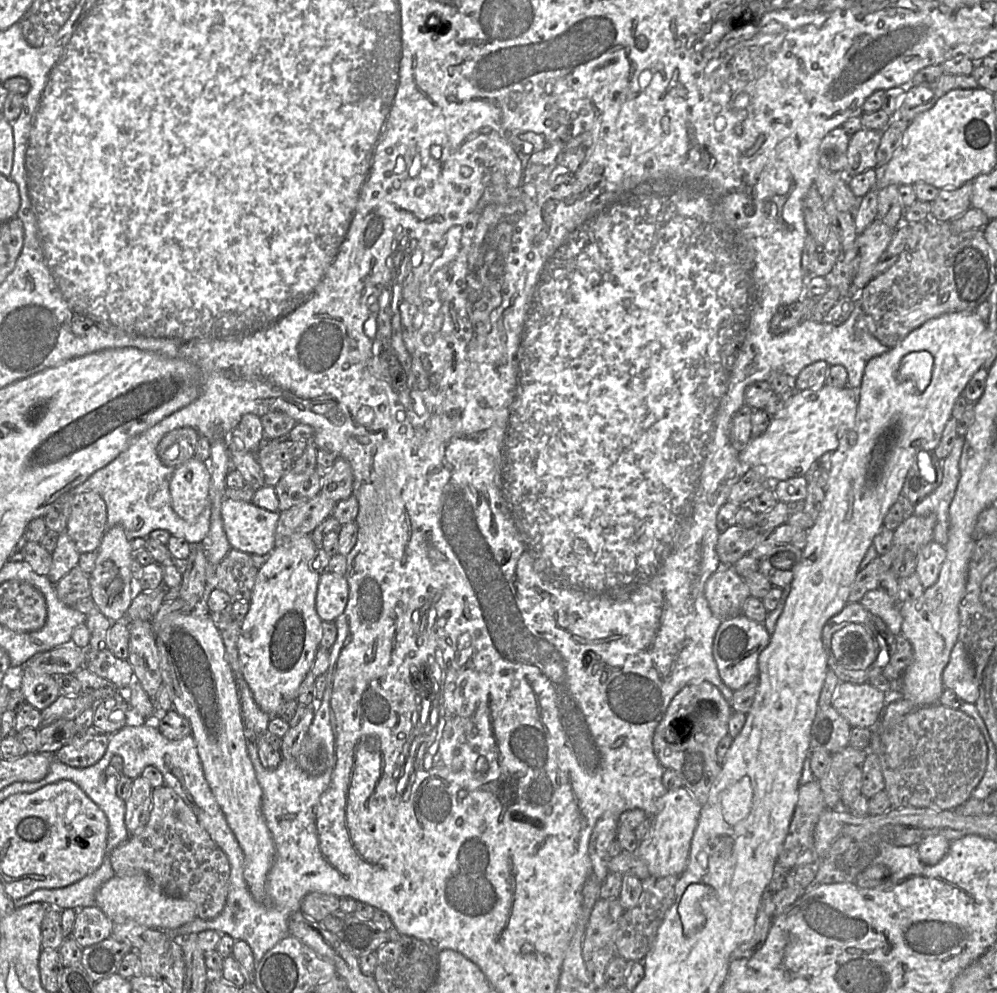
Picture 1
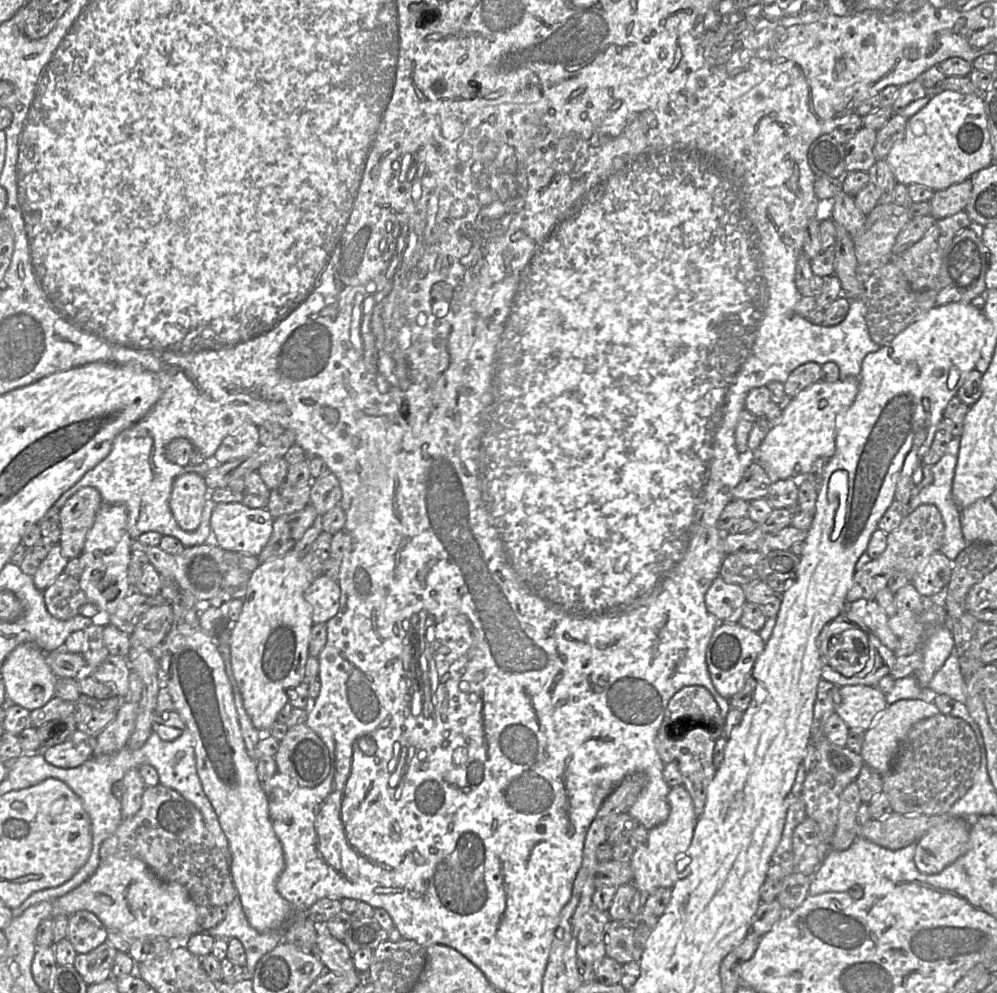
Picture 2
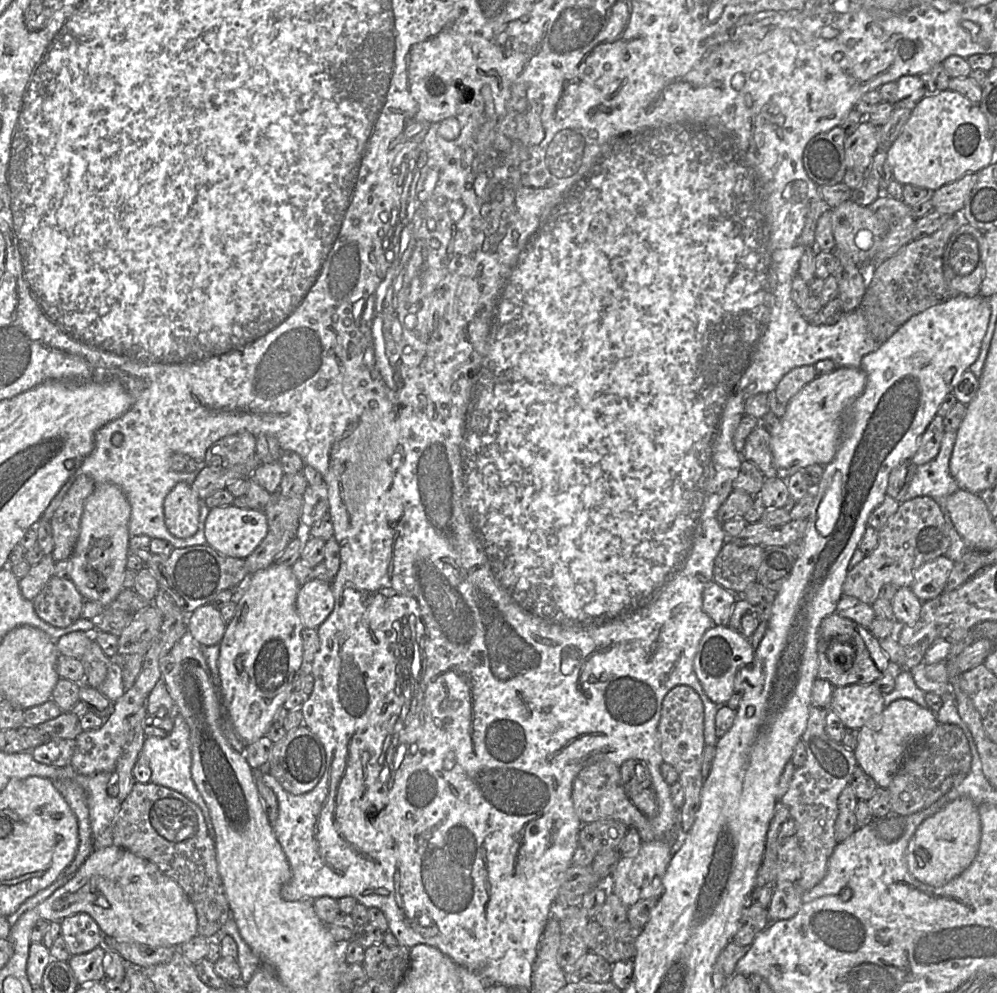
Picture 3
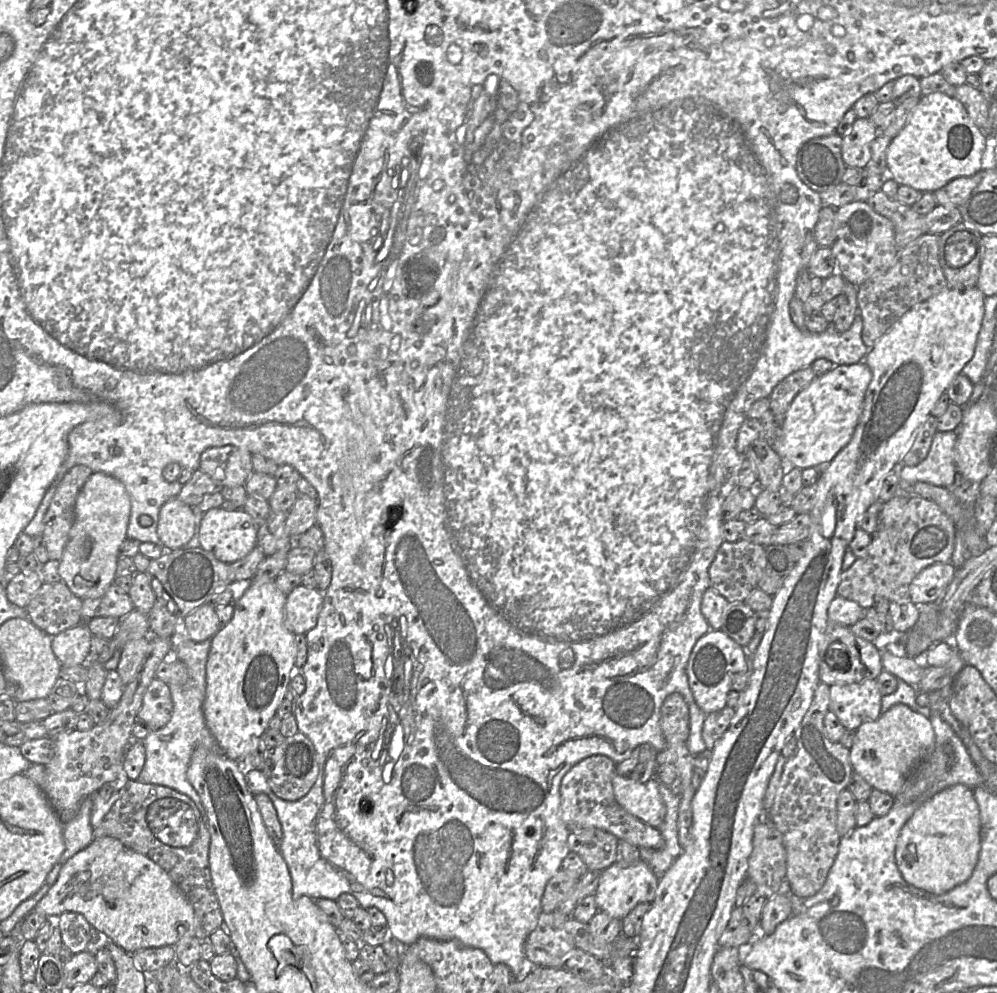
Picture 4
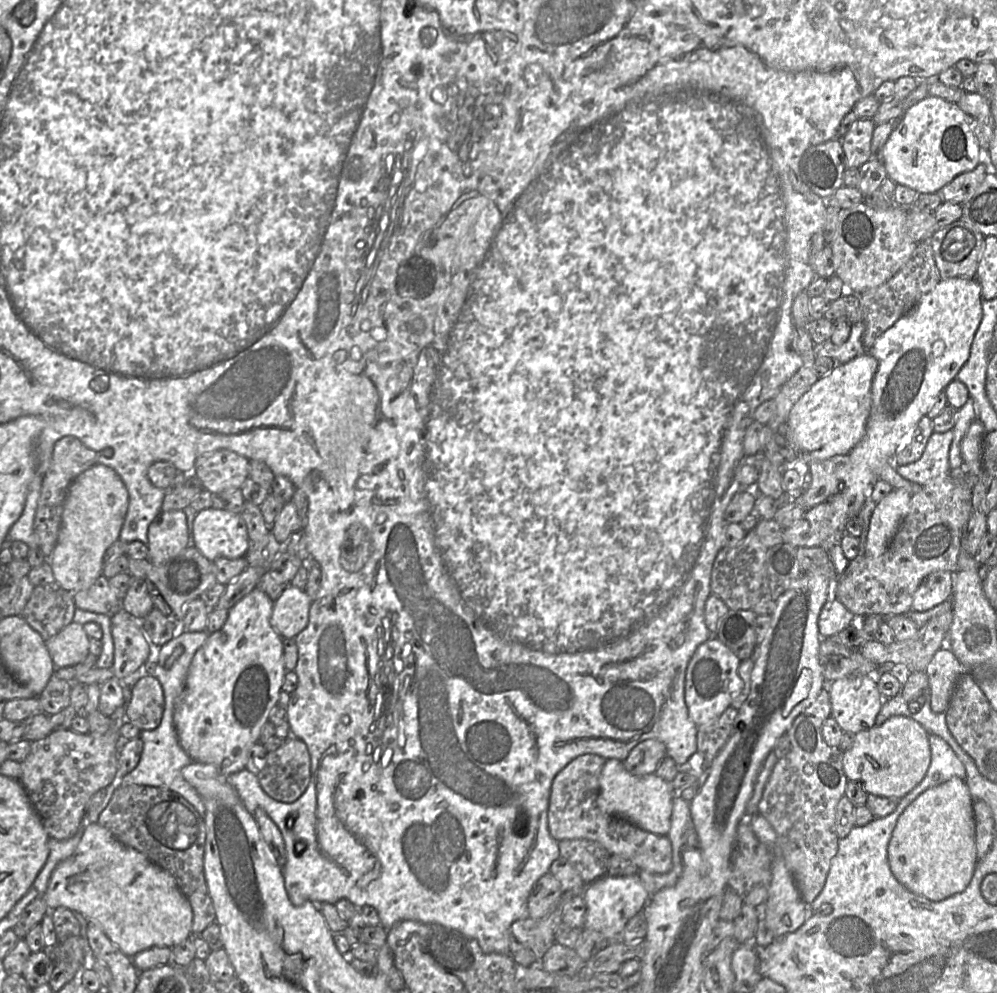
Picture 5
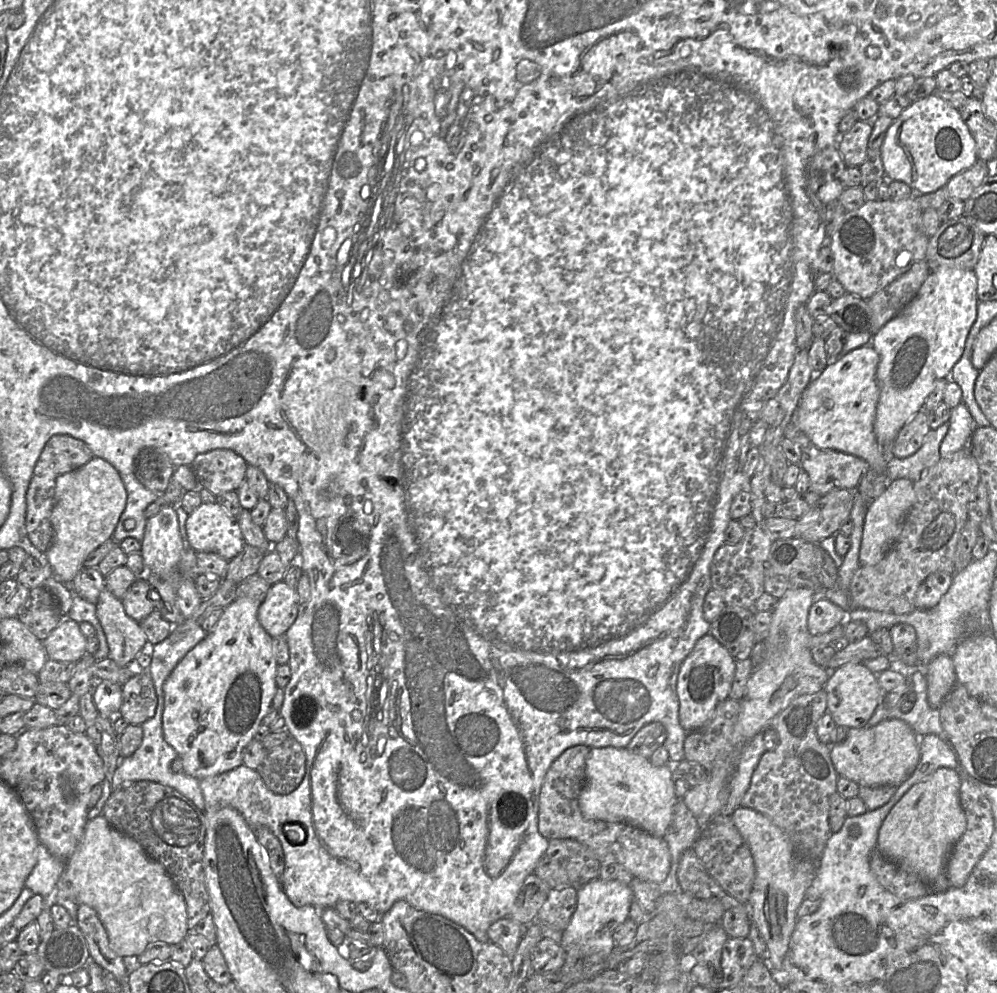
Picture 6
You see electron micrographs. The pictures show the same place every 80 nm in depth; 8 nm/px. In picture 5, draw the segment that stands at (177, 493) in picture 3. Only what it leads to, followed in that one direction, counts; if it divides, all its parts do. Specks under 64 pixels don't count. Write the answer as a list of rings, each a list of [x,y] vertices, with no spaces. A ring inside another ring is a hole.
[[[183,510],[161,511],[148,527],[148,560],[152,565],[164,564],[178,556],[188,544],[187,516]]]

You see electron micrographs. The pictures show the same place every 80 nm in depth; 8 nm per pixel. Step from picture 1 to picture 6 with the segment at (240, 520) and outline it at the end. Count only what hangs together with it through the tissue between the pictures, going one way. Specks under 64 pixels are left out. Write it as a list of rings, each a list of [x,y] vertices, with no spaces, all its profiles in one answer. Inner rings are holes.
[[[216,502],[202,503],[185,523],[192,550],[214,553],[226,561],[235,558],[245,545],[238,518]]]

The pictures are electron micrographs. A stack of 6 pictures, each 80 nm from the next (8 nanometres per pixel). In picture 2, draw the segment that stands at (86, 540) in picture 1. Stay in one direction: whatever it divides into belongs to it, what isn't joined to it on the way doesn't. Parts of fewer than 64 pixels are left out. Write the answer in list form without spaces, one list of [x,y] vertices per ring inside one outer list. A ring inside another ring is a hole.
[[[83,487],[73,494],[59,512],[61,535],[59,545],[68,559],[78,558],[83,551],[87,533],[92,528],[102,505],[97,489]]]

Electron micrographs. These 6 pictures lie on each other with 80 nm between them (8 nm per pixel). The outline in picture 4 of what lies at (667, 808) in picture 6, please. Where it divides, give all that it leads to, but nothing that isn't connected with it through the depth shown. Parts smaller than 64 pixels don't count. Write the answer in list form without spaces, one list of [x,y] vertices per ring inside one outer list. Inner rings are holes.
[[[615,773],[612,784],[615,799],[623,809],[654,828],[662,825],[666,806],[657,777],[640,783]]]

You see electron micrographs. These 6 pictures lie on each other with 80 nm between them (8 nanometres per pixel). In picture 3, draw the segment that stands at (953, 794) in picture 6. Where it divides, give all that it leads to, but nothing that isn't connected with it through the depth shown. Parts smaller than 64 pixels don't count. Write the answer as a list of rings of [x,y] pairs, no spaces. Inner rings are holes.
[[[968,797],[957,798],[927,817],[909,841],[905,861],[920,882],[941,887],[963,873],[977,855],[981,838],[978,806]]]

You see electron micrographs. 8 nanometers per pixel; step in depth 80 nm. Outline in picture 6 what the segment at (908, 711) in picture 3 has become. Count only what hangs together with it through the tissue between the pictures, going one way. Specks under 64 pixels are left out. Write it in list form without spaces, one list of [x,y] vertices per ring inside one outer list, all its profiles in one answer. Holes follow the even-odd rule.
[[[887,719],[875,726],[848,729],[845,740],[830,746],[830,757],[839,777],[854,781],[859,786],[895,786],[906,781],[920,760],[921,737],[903,720]]]

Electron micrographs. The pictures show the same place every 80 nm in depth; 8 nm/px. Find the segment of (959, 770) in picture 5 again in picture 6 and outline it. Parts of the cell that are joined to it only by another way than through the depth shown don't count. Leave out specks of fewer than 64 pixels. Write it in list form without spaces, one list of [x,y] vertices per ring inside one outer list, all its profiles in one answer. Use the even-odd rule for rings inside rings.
[[[934,734],[921,737],[920,760],[910,777],[899,785],[890,802],[895,804],[916,783],[923,781],[939,768],[957,770],[959,761],[952,746],[944,739]]]

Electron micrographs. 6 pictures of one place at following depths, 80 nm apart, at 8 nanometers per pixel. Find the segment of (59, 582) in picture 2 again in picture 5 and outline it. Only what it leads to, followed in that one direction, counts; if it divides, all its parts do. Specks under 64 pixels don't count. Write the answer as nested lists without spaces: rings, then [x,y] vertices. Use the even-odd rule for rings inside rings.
[[[54,582],[34,587],[21,615],[46,642],[73,622],[75,610],[73,593]]]

